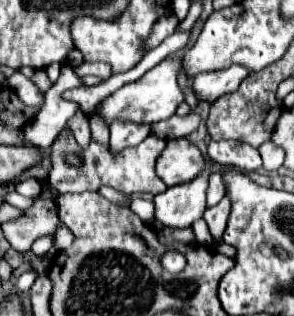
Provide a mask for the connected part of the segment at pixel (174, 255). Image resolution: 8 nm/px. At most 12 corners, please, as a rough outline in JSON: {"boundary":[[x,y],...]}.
{"boundary":[[167,251],[161,257],[163,267],[179,273],[185,257],[177,251]]}

